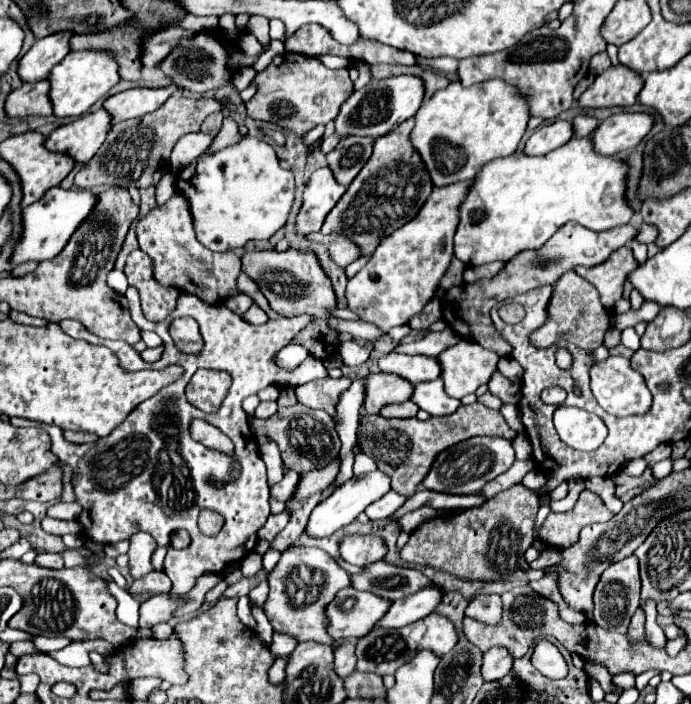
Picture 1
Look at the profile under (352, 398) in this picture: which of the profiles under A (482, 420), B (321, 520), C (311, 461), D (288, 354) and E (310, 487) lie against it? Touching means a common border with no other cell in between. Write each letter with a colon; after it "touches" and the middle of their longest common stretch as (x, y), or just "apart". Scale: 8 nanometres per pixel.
A: touches (357, 429)
B: touches (345, 481)
C: touches (338, 435)
D: apart
E: touches (338, 470)

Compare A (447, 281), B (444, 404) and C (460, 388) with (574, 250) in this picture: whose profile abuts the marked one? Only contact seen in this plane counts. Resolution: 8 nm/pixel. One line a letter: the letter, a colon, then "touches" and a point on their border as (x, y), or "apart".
A: touches (456, 285)
B: apart
C: touches (482, 346)

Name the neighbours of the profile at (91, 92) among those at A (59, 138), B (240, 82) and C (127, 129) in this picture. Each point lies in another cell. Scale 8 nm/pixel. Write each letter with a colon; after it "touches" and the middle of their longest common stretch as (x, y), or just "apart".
A: touches (81, 115)
B: apart
C: apart

